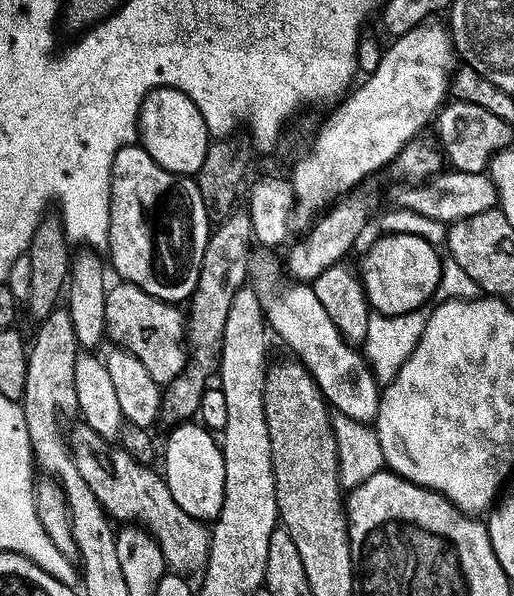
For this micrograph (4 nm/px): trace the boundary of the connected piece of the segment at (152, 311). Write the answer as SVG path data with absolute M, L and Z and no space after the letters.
M116 282L106 291L106 320L104 330L107 339L117 349L124 349L146 366L154 382L166 386L184 368L186 363L186 316L177 305L146 294L138 286Z

